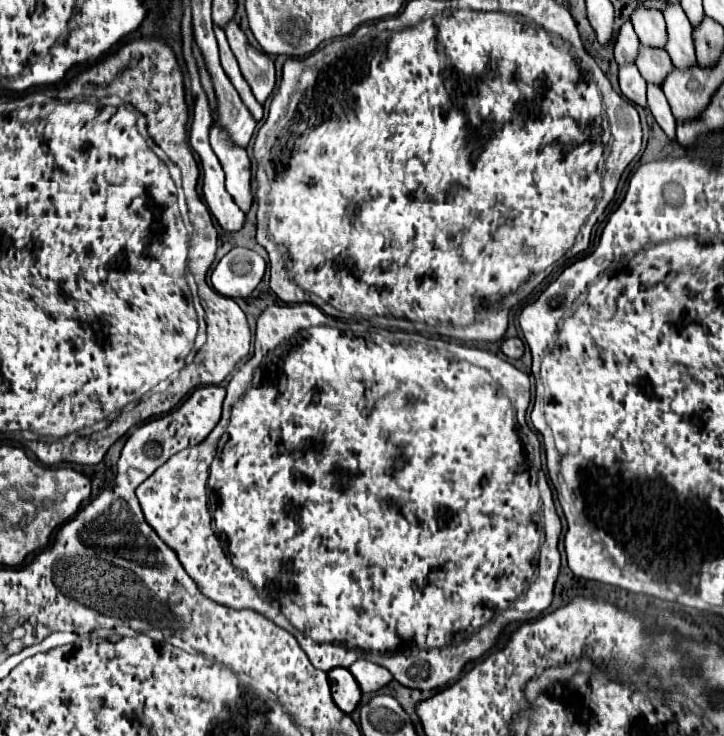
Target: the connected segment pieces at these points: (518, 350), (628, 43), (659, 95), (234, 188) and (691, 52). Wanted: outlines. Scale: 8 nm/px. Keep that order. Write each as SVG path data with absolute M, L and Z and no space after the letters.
M507 338L507 340L503 340L503 344L501 344L501 352L507 356L507 358L521 358L523 356L523 350L525 350L525 346L523 346L523 340L521 338Z
M627 20L621 30L619 30L619 36L615 40L615 60L617 64L635 64L637 60L637 54L639 54L639 40L637 40L637 34L633 30L633 24Z
M651 84L647 86L647 106L649 106L653 118L657 120L657 124L663 128L663 132L671 140L675 140L675 126L677 124L675 124L675 118L671 114L671 108L665 100L665 94L661 92L659 86L651 86Z
M213 124L211 128L211 146L225 170L225 184L227 192L233 196L235 204L247 214L253 204L251 194L251 162L243 148L237 148L235 144L229 144L229 138L225 132Z
M667 4L663 10L667 32L669 32L669 44L667 52L677 68L691 68L697 66L695 58L695 46L693 46L693 28L689 20L685 20L685 12L679 4Z

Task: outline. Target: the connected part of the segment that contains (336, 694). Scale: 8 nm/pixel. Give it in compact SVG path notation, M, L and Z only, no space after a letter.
M335 668L329 672L329 680L335 704L343 712L351 714L361 702L361 688L357 688L357 680L353 680L353 674L347 668Z

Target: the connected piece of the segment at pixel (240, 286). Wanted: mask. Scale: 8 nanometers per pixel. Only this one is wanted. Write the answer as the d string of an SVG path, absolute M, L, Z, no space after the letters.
M233 248L213 270L211 282L219 294L229 298L247 298L265 274L265 260L247 248Z

